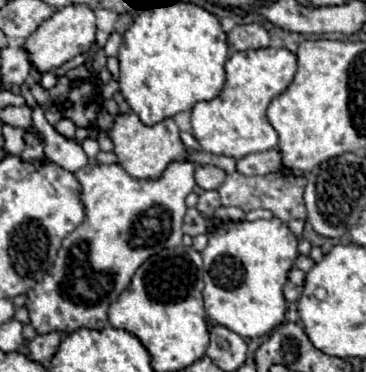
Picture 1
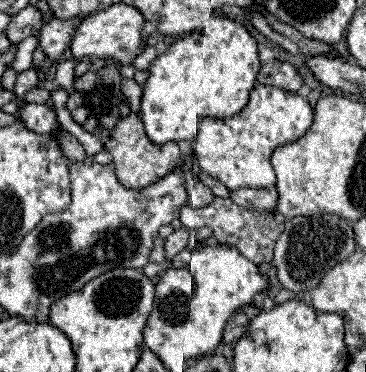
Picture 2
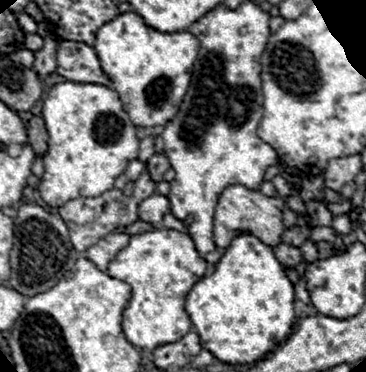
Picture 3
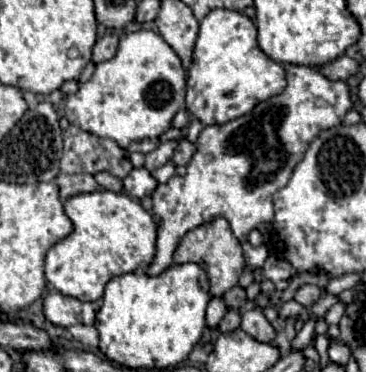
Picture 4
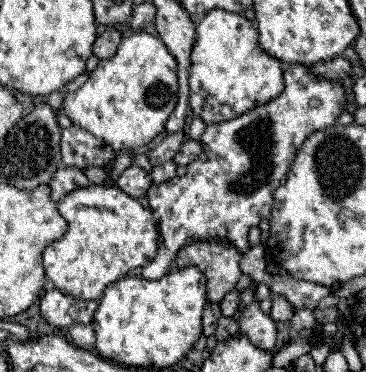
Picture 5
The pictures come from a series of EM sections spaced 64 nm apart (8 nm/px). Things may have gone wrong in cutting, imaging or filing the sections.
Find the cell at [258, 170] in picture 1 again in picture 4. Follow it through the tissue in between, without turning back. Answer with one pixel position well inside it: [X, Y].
[70, 185]

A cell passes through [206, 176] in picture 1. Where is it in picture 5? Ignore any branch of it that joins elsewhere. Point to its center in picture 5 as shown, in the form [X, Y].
[135, 182]

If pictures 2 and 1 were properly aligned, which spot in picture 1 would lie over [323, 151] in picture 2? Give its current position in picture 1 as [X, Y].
[317, 94]

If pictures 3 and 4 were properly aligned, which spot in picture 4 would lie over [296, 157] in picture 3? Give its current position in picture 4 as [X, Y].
[289, 234]

